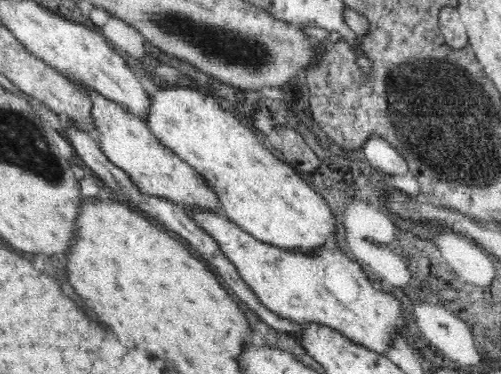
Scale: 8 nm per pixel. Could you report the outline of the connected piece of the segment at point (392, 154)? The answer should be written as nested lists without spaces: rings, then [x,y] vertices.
[[[372,135],[362,147],[373,167],[388,175],[405,175],[409,171],[405,158],[381,136]]]

